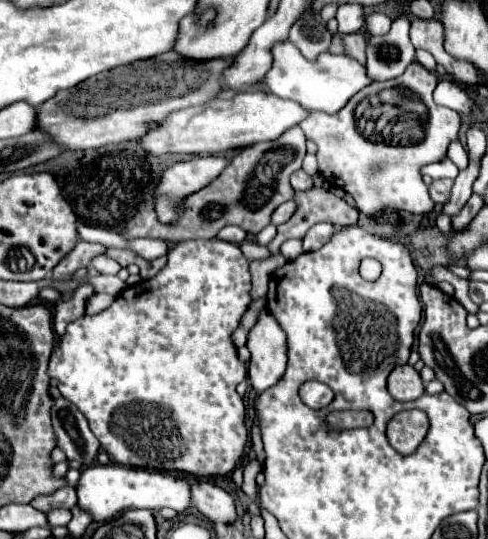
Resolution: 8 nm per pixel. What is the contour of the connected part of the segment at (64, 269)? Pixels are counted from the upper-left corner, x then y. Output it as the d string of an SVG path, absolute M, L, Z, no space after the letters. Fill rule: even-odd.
M76 243L76 247L54 267L54 279L72 279L72 273L80 267L88 267L90 261L96 255L106 253L104 245L92 245L92 243Z

